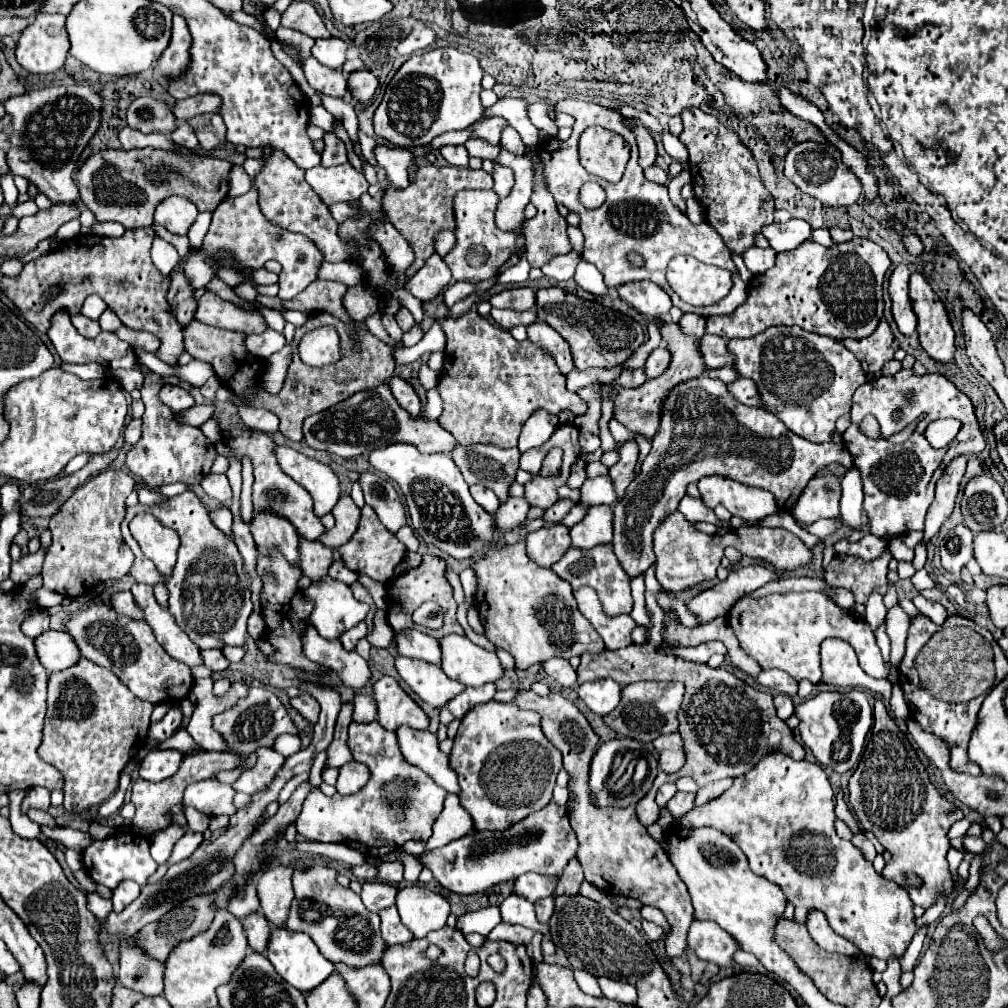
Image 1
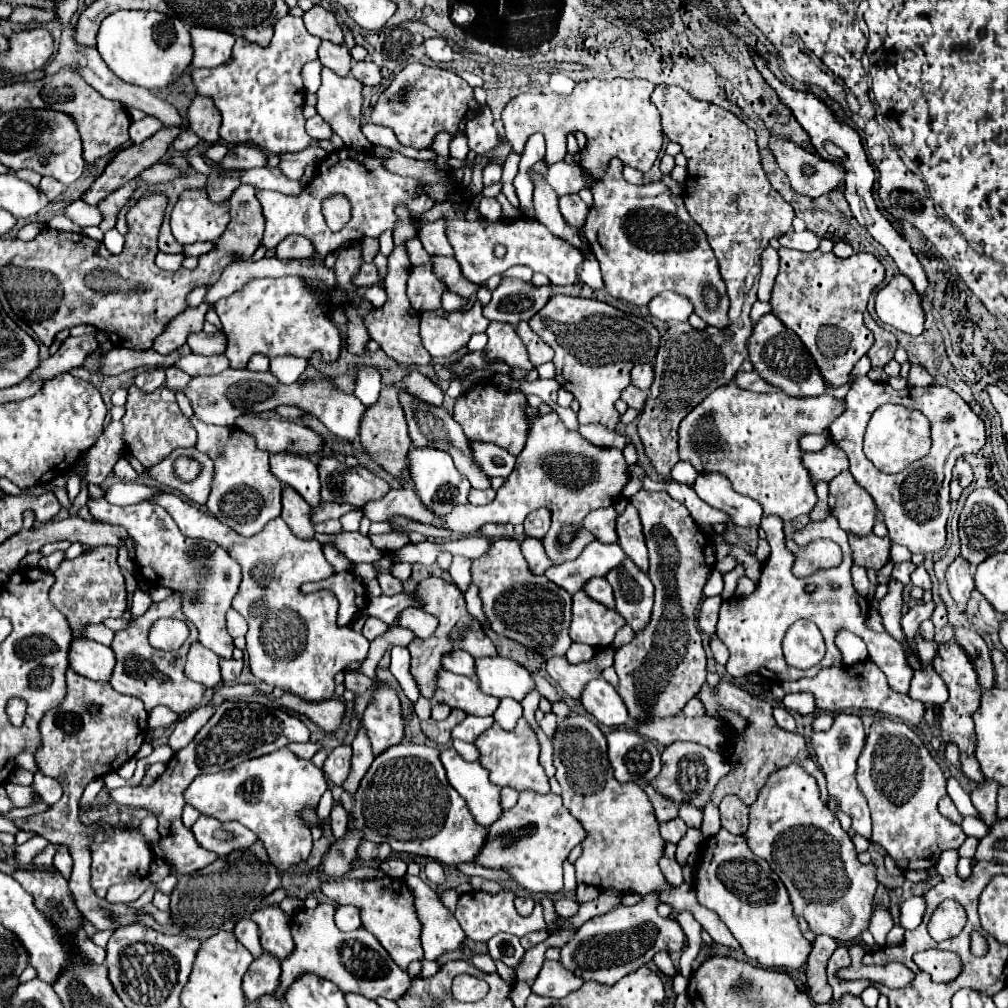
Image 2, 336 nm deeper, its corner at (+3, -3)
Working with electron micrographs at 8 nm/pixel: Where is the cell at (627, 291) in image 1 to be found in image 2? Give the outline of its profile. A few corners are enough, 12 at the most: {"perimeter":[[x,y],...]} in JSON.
{"perimeter":[[676,291],[650,301],[648,309],[662,321],[688,321],[694,305]]}

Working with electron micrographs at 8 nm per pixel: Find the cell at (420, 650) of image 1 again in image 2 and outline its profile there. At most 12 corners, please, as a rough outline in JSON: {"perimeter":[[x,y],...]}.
{"perimeter":[[454,651],[442,659],[444,669],[476,679],[474,657]]}

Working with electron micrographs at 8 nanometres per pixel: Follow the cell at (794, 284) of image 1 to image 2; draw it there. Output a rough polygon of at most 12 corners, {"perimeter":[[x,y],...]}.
{"perimeter":[[780,247],[772,313],[828,387],[874,343],[872,253]]}

